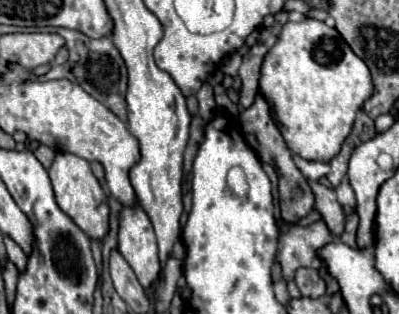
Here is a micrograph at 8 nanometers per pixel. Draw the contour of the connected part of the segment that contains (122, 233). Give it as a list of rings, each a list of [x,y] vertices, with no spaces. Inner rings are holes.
[[[124,205],[120,211],[118,251],[134,269],[142,287],[148,289],[160,277],[154,229],[140,205]]]

